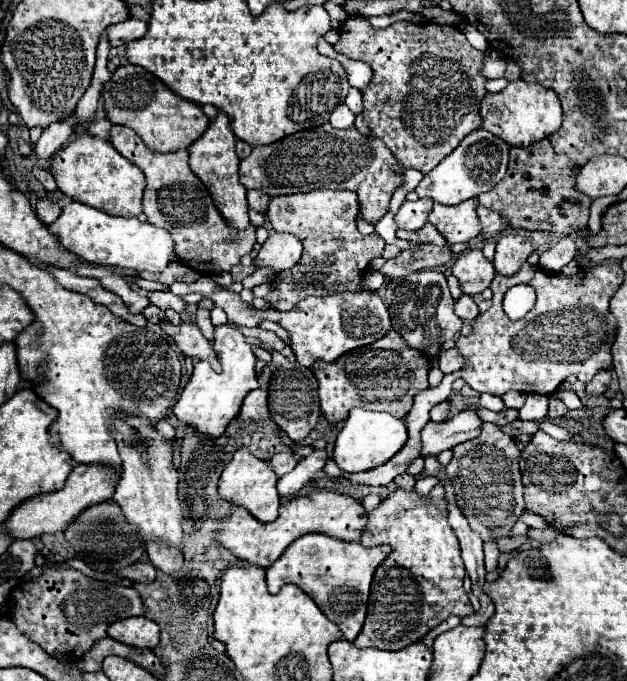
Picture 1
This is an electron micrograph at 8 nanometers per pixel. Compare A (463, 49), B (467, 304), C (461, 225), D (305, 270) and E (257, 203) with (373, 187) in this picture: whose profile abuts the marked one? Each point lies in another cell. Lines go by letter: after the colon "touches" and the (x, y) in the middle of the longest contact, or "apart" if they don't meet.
A: touches (386, 146)
B: apart
C: apart
D: touches (325, 188)
E: touches (261, 191)

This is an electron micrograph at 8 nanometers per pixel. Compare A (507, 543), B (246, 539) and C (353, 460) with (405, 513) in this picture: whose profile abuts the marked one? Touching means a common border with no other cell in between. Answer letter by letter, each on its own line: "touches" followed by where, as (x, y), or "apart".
A: apart
B: touches (364, 527)
C: apart

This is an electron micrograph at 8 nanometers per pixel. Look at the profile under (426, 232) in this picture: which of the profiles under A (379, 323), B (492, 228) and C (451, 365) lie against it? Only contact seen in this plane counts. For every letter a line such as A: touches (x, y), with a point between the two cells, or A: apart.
A: apart
B: apart
C: apart

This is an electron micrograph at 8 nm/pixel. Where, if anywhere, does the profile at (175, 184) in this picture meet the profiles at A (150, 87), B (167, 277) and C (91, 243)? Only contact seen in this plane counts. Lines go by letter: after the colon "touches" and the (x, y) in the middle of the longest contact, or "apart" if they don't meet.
A: touches (144, 142)
B: touches (182, 263)
C: touches (167, 231)

